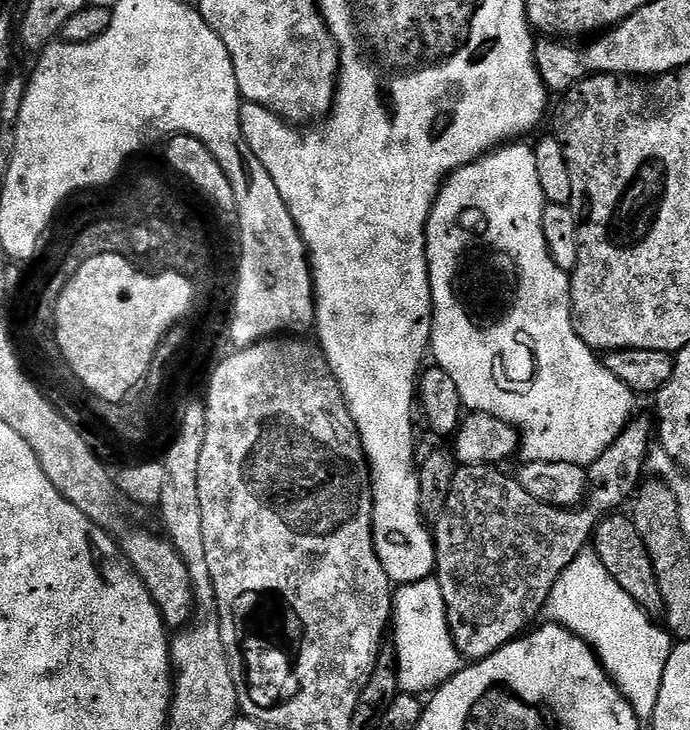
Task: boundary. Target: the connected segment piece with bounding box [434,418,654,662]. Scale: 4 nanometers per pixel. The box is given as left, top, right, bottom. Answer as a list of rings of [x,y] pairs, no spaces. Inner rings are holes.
[[[651,419],[629,420],[618,438],[595,462],[587,465],[588,491],[582,506],[575,510],[550,506],[530,498],[526,490],[511,475],[496,466],[483,464],[457,467],[454,486],[450,486],[450,498],[446,498],[446,510],[434,522],[436,542],[436,570],[434,578],[442,590],[442,602],[446,602],[446,618],[456,649],[465,661],[485,660],[502,646],[517,639],[533,623],[536,615],[545,611],[554,582],[566,566],[589,547],[596,525],[605,514],[615,513],[635,497],[646,476],[650,455],[648,443],[654,440],[654,424]]]

